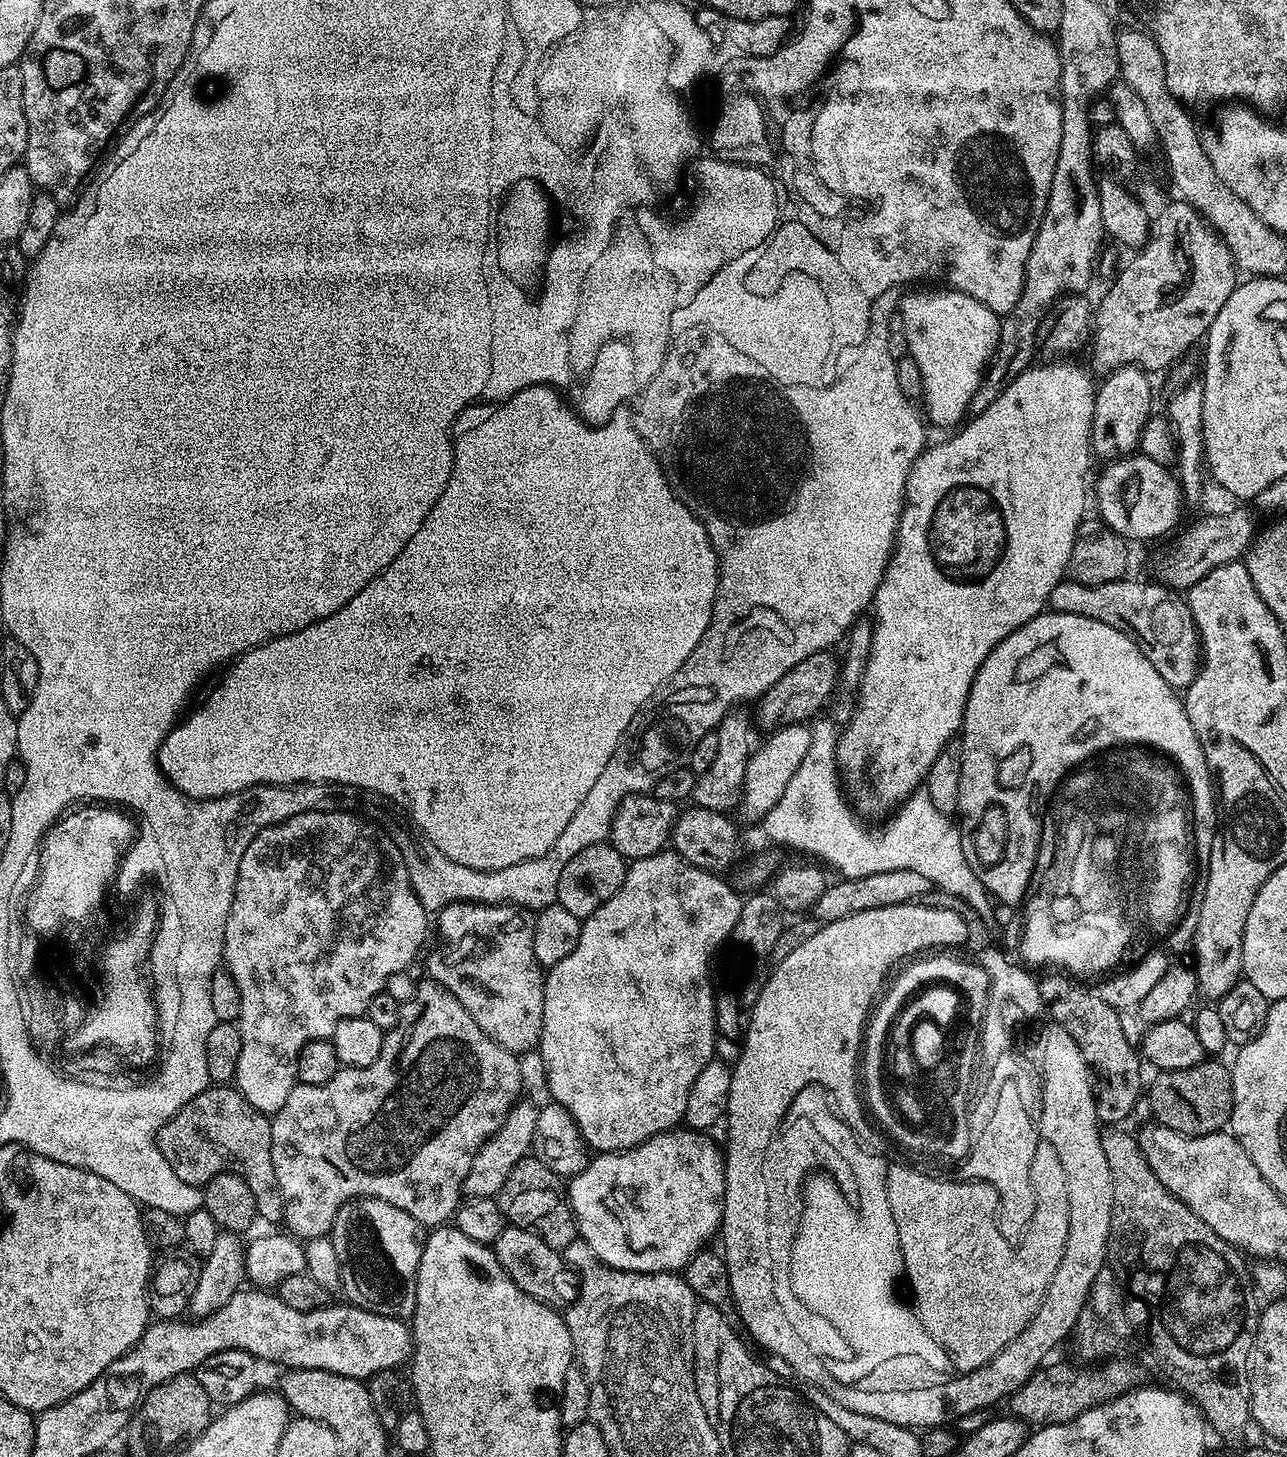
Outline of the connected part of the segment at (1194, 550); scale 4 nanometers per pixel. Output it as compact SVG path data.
M1236 506L1233 512L1224 512L1221 516L1204 516L1197 524L1192 525L1185 536L1169 550L1164 561L1160 560L1156 566L1162 574L1163 583L1169 589L1187 590L1195 586L1210 570L1218 566L1235 564L1252 547L1252 541L1257 535L1258 527L1247 512L1247 507Z

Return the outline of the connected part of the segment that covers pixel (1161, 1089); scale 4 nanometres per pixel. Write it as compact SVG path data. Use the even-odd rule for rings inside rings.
M1205 1058L1202 1063L1186 1070L1160 1072L1146 1095L1152 1103L1155 1123L1163 1128L1180 1132L1183 1136L1205 1136L1229 1127L1234 1106L1234 1086L1232 1069L1227 1063L1219 1064L1219 1059Z

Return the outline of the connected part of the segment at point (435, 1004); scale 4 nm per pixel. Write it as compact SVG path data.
M427 982L412 997L400 1005L398 1022L384 1033L382 1054L365 1068L341 1067L339 1072L330 1078L330 1082L322 1082L322 1086L296 1083L290 1090L290 1098L271 1117L272 1122L272 1157L274 1158L274 1175L278 1178L282 1198L284 1199L283 1223L288 1224L287 1231L291 1235L307 1242L318 1236L328 1236L332 1231L332 1223L338 1210L346 1201L361 1196L376 1196L382 1202L390 1202L390 1206L398 1206L398 1210L406 1210L410 1218L417 1220L421 1226L444 1226L455 1217L457 1208L462 1203L462 1193L466 1174L470 1174L470 1162L474 1162L474 1154L478 1154L485 1142L504 1125L509 1110L521 1099L520 1064L517 1053L506 1050L474 1018L470 1018L470 1010L454 998L445 988L435 982Z

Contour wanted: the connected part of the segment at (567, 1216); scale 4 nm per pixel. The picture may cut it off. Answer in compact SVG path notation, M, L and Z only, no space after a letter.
M524 1156L510 1170L510 1178L502 1186L498 1197L505 1221L514 1228L531 1228L554 1249L562 1250L578 1239L576 1215L568 1204L565 1181L550 1166L540 1161L539 1156Z

